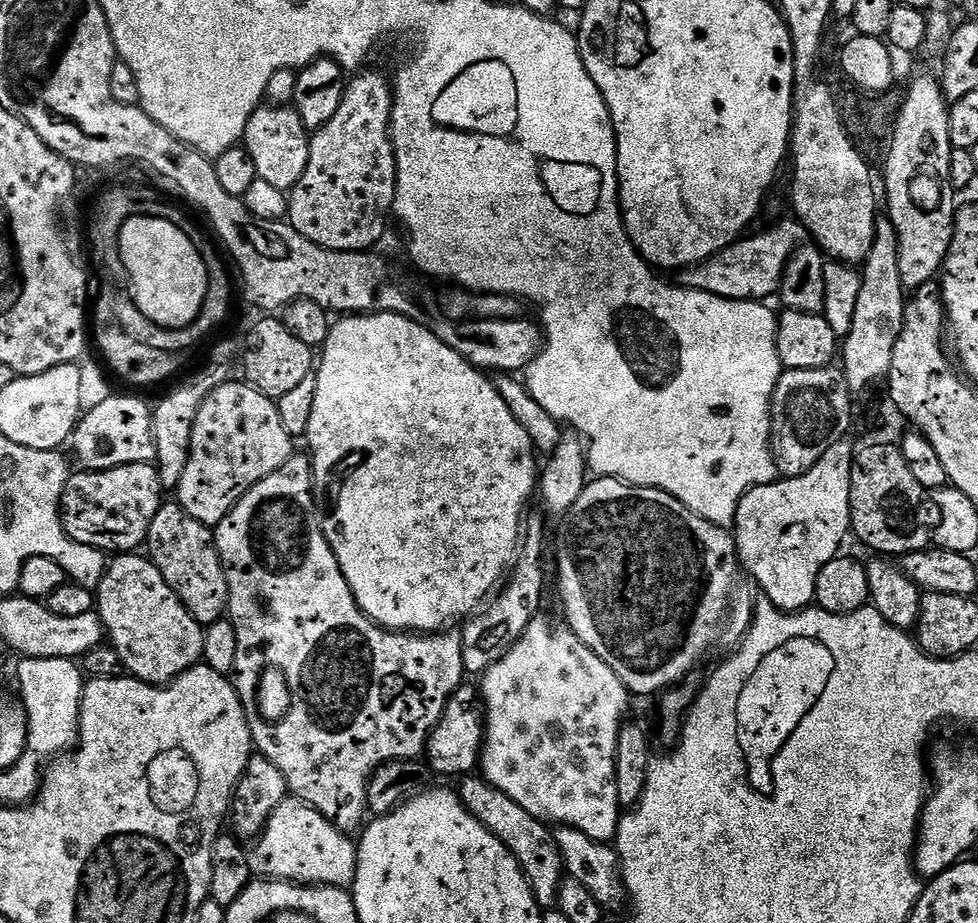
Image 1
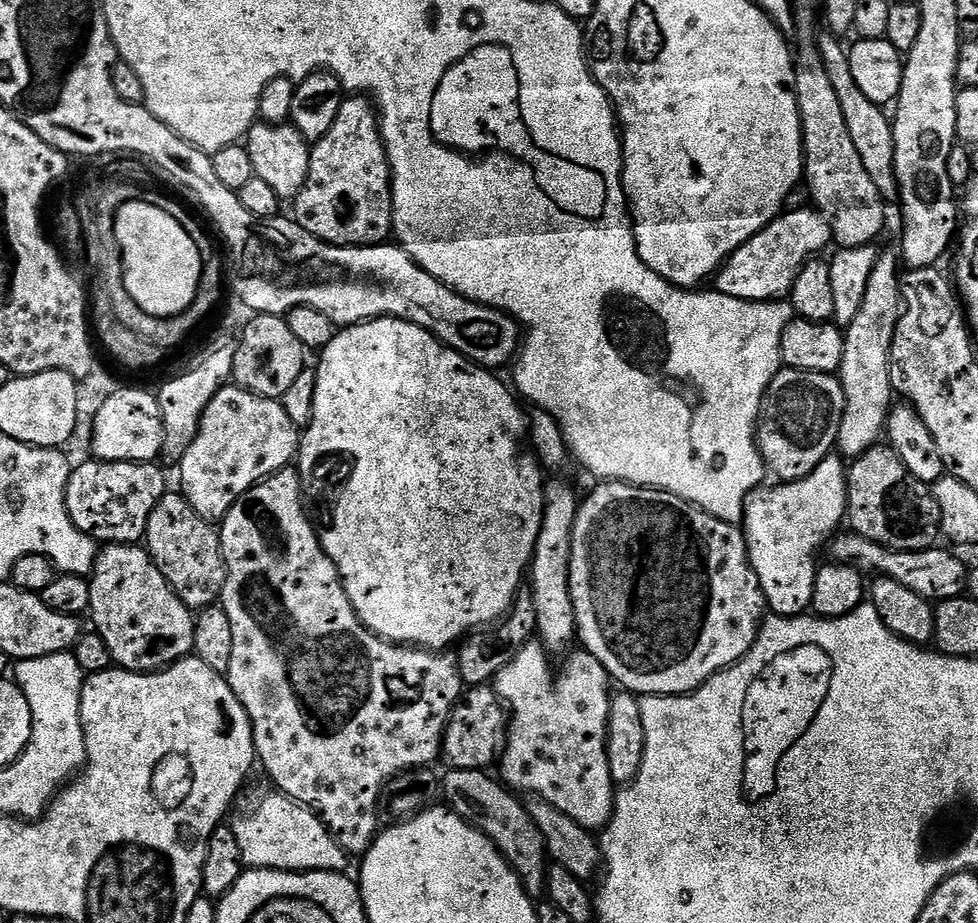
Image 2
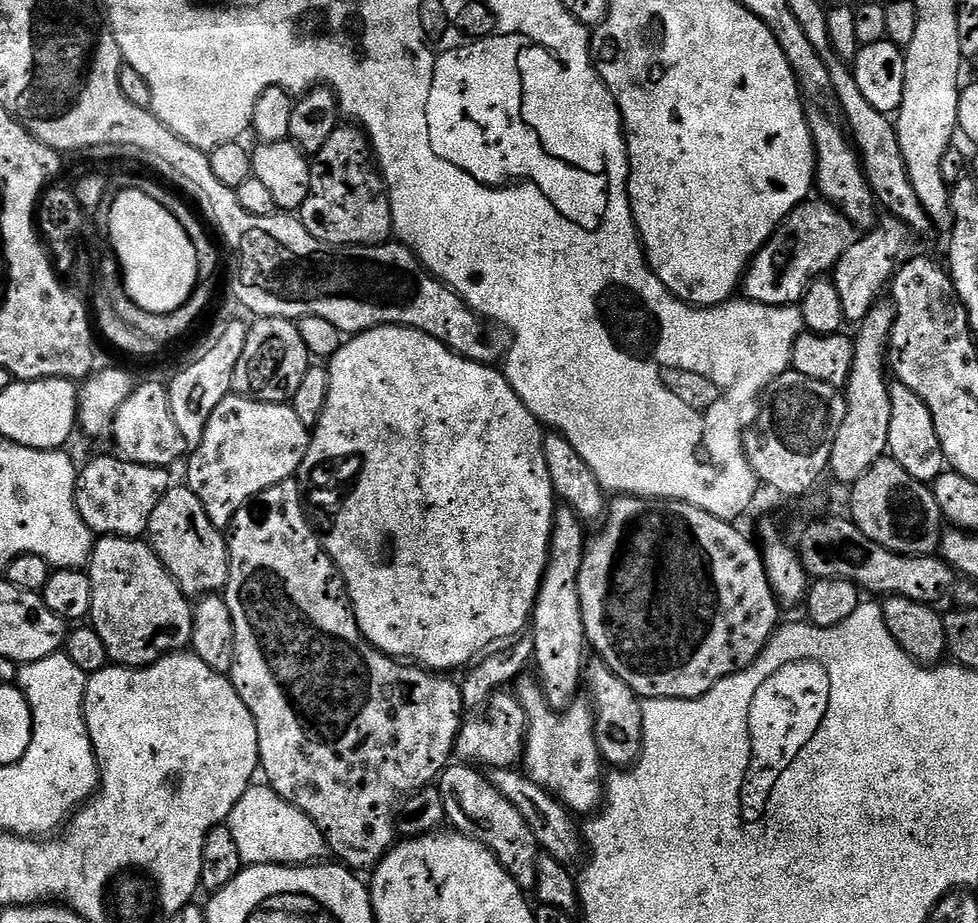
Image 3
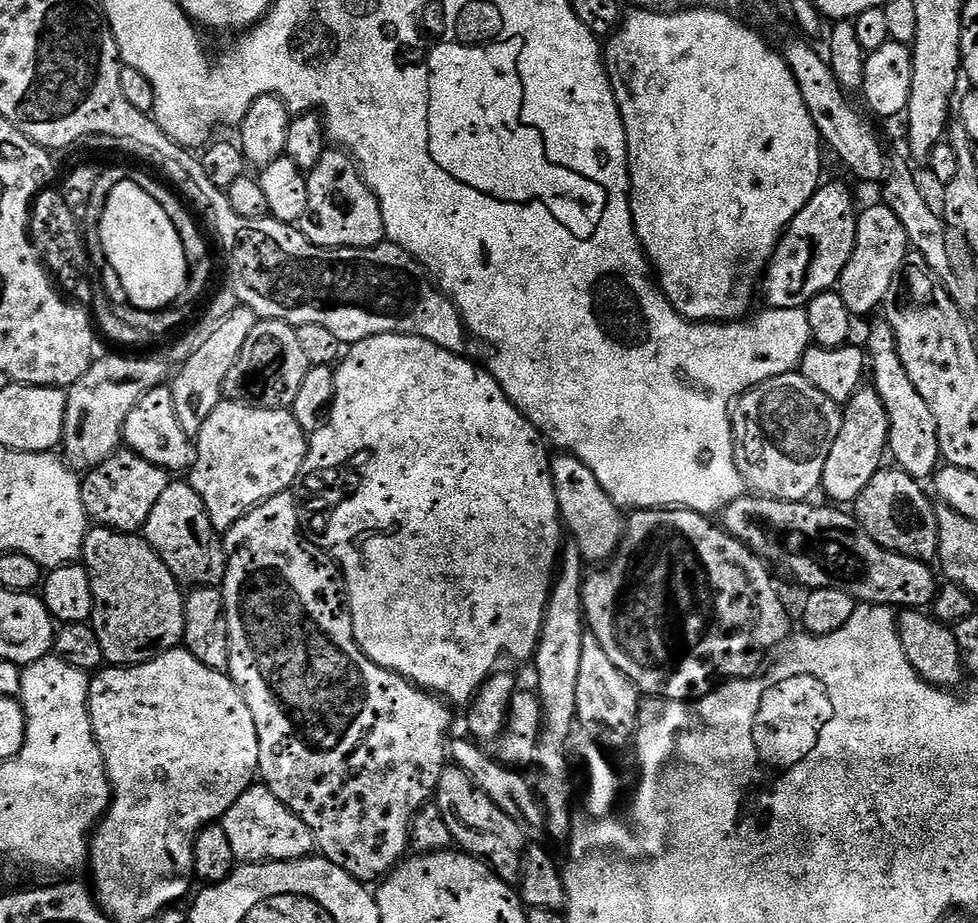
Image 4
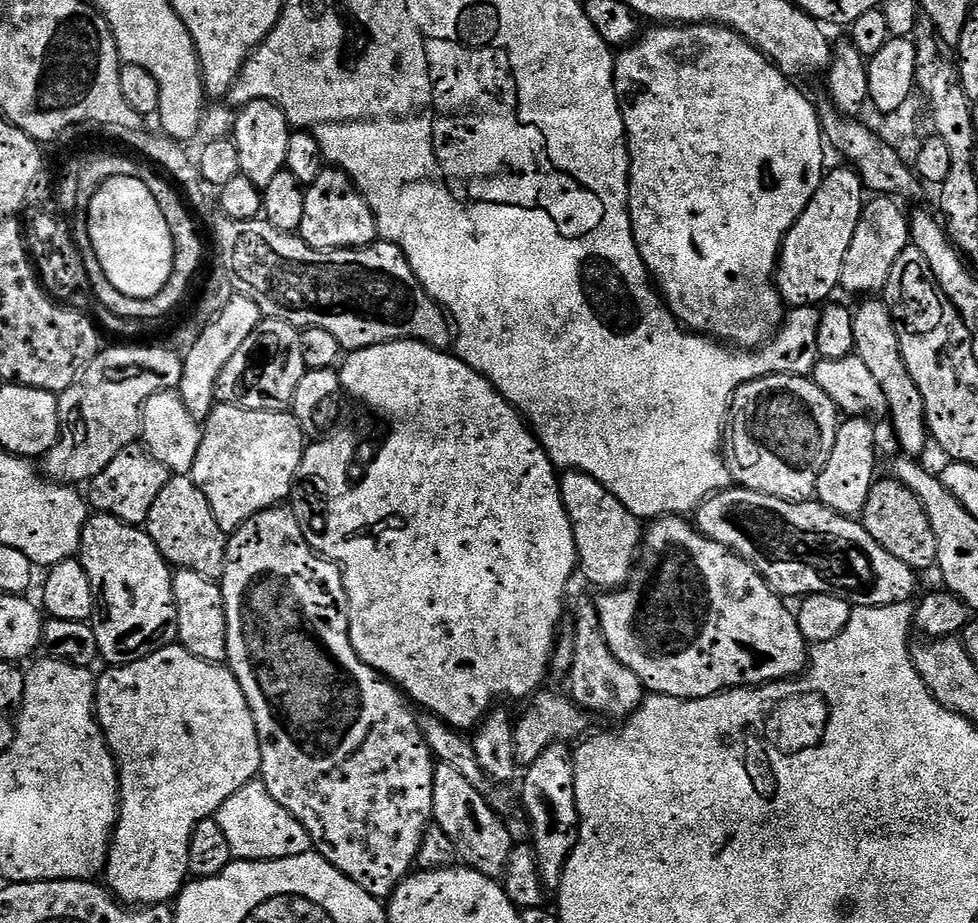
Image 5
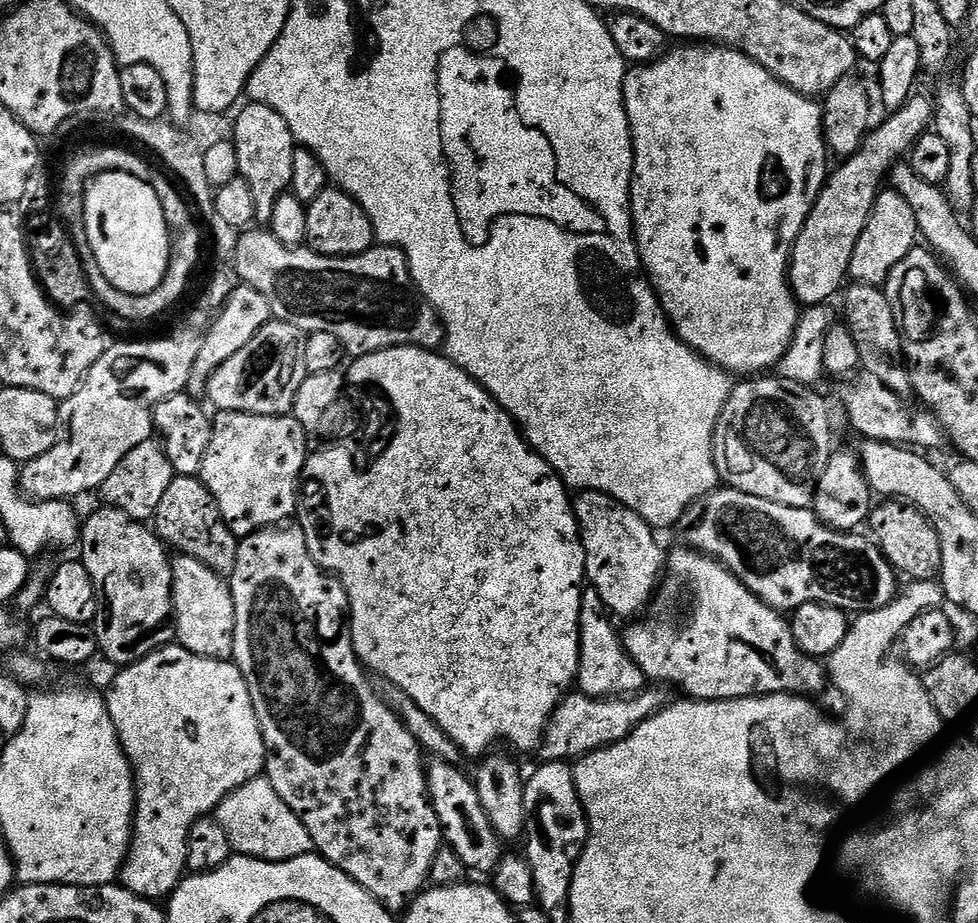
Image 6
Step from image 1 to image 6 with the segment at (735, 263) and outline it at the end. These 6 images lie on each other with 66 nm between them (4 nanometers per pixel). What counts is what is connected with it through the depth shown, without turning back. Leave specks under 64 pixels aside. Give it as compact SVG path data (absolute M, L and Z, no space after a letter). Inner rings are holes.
M914 94L889 116L892 117L885 124L877 123L869 131L856 155L847 157L841 168L831 169L820 197L794 242L792 258L788 261L788 285L801 305L828 304L831 296L845 287L854 246L858 246L858 238L866 230L876 197L882 191L880 183L883 180L885 183L893 164L907 157L916 139L929 131L934 120L933 97Z

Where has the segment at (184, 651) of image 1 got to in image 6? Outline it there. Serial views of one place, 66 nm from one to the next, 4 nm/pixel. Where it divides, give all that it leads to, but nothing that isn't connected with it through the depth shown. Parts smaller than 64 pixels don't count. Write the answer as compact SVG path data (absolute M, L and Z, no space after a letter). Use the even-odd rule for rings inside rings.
M100 506L83 521L78 541L78 559L90 570L94 582L96 601L99 610L96 612L94 627L96 643L102 656L113 660L116 666L127 666L146 658L160 648L167 648L176 640L175 623L170 622L172 615L172 561L169 549L163 540L147 523L137 522L122 510Z

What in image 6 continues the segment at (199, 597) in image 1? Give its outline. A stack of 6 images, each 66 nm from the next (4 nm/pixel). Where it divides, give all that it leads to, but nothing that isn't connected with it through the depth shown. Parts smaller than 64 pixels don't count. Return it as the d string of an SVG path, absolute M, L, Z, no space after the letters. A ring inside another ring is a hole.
M177 476L170 482L154 517L154 531L169 549L175 550L181 556L198 558L198 562L210 566L214 574L225 578L230 578L234 574L234 562L238 562L238 537L230 530L230 526L226 526L218 510L218 502L214 502L210 490L197 477Z

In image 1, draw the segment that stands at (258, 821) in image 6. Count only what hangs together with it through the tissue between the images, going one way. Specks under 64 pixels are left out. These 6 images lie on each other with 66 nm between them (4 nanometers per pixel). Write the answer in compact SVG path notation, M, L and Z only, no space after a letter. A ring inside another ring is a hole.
M289 798L283 800L276 810L270 814L268 825L264 827L258 839L251 845L248 853L250 870L253 877L286 880L293 884L315 884L326 888L351 889L352 880L356 877L356 845L357 841L338 826L334 826L318 810L314 810L306 802Z

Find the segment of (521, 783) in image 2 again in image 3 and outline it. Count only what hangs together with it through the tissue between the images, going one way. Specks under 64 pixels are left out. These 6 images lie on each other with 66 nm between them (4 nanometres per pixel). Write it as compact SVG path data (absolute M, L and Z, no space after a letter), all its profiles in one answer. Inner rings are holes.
M521 679L514 688L514 694L520 700L522 710L526 710L528 719L528 736L524 740L522 757L524 775L555 796L569 813L595 813L606 795L606 784L602 776L600 780L602 761L594 734L596 718L591 707L577 698L563 711L551 708L539 683L535 679L526 679Z

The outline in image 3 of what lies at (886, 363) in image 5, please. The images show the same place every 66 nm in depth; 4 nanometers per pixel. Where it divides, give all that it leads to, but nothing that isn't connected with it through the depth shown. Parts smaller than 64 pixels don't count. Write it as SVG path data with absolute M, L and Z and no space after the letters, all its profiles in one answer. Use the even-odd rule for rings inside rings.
M899 382L889 383L890 390L890 438L887 455L910 474L910 478L918 478L918 482L931 486L946 471L946 461L942 442L938 442L938 434L934 430L934 418L930 418L930 410L910 386Z

